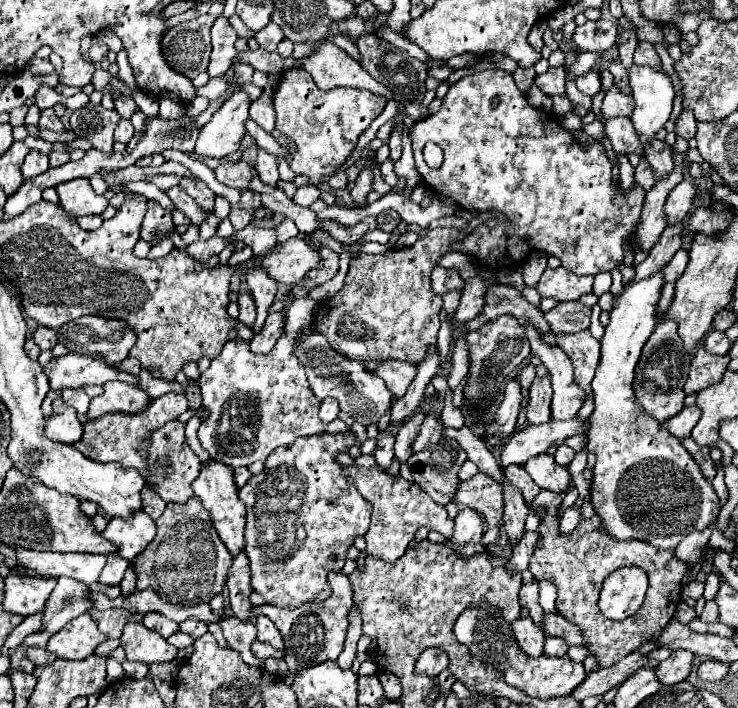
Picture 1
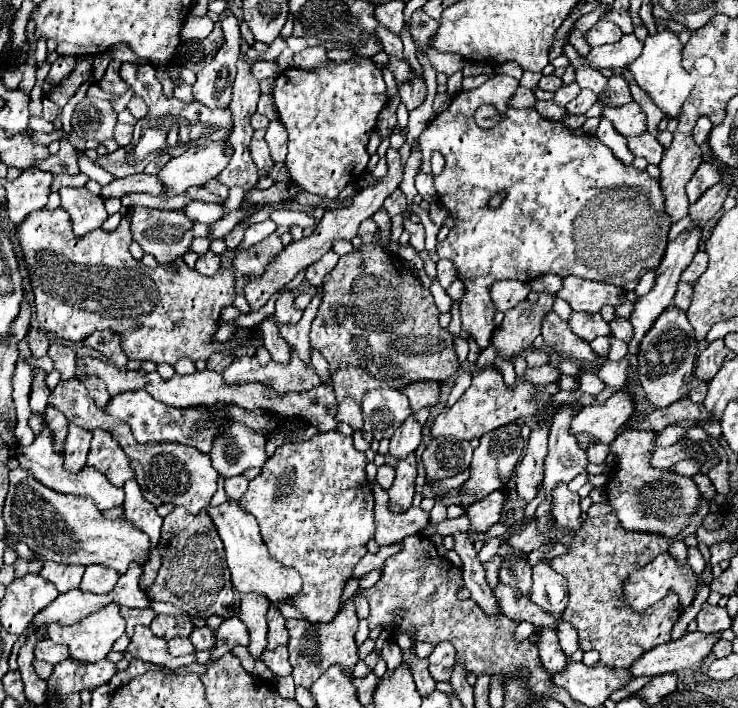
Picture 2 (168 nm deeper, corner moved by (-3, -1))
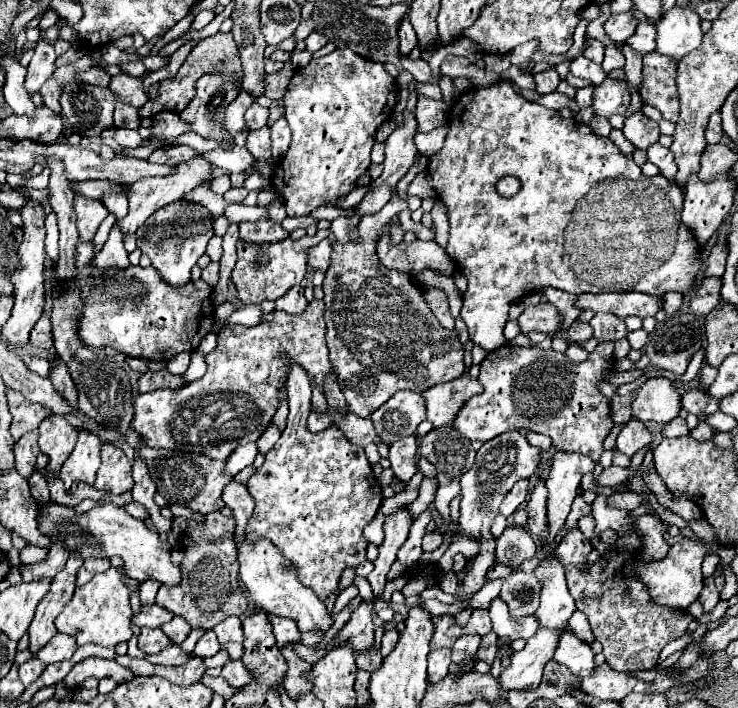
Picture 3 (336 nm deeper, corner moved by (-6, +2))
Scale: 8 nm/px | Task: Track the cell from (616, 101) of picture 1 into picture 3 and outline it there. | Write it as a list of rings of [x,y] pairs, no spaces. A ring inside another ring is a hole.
[[[637,112],[625,120],[623,134],[635,148],[647,150],[651,144],[659,140],[659,126],[655,120],[649,120],[641,112]]]

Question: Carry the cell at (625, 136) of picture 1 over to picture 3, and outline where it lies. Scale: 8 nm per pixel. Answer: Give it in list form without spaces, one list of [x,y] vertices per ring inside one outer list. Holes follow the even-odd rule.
[[[657,142],[657,144],[653,144],[653,148],[647,150],[647,156],[649,156],[649,162],[653,162],[665,178],[669,178],[669,180],[675,178],[677,164],[673,162],[673,154],[669,148],[665,148]]]

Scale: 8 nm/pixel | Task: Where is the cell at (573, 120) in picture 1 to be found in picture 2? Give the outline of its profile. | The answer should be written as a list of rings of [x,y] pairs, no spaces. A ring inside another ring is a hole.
[[[582,91],[574,101],[566,105],[566,111],[570,115],[584,115],[594,105],[594,101],[596,101],[596,95],[592,91]]]

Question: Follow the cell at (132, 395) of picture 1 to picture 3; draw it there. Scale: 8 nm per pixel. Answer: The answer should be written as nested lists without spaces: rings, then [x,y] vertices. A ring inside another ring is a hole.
[[[313,300],[303,314],[291,316],[279,310],[273,310],[269,316],[263,316],[257,326],[225,326],[217,334],[217,348],[205,356],[207,372],[203,378],[191,382],[189,386],[177,390],[153,390],[141,394],[135,400],[135,420],[133,426],[137,432],[145,436],[145,444],[149,448],[165,448],[165,450],[185,450],[195,454],[205,454],[213,460],[227,460],[231,452],[247,442],[257,442],[267,426],[273,422],[273,416],[279,408],[279,390],[285,388],[289,364],[299,364],[307,370],[309,378],[315,380],[317,388],[323,390],[323,382],[327,376],[335,376],[329,350],[325,342],[325,320],[323,320],[323,300]]]

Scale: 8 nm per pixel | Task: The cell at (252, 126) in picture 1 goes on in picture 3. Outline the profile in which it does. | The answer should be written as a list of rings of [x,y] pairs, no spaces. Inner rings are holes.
[[[257,102],[245,112],[245,124],[249,130],[259,130],[261,126],[267,124],[267,118],[269,118],[269,110],[261,108]]]

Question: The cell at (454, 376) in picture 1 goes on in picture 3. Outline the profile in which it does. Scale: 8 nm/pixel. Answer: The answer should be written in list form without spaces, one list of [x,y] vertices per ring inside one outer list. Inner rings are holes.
[[[581,320],[573,322],[567,332],[569,332],[569,340],[575,342],[575,344],[585,342],[585,340],[589,340],[593,336],[593,328],[587,322],[581,322]]]

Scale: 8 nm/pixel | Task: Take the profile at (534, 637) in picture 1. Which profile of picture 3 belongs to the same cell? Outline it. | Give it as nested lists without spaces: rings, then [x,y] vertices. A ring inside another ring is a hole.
[[[565,632],[565,636],[559,638],[559,646],[553,656],[553,660],[557,664],[567,666],[573,674],[577,674],[581,678],[593,674],[593,670],[595,670],[593,658],[595,658],[595,654],[593,654],[591,646],[583,640],[577,640],[577,636],[573,636],[571,632]]]

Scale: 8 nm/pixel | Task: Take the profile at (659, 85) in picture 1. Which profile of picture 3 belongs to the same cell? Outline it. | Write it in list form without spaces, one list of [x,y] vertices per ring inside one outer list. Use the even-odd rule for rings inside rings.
[[[673,6],[657,22],[657,52],[681,60],[687,52],[699,48],[703,38],[701,18],[689,6]]]

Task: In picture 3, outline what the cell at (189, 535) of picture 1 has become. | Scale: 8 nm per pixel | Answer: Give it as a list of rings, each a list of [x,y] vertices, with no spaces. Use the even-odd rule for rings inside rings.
[[[221,512],[207,514],[207,520],[201,524],[191,520],[181,546],[185,552],[185,560],[181,564],[183,580],[177,588],[161,586],[157,592],[157,604],[165,606],[175,616],[185,618],[191,628],[211,630],[227,616],[243,616],[249,608],[249,600],[243,596],[243,588],[239,588],[239,562],[237,548],[233,544],[233,532],[235,518],[223,516]]]

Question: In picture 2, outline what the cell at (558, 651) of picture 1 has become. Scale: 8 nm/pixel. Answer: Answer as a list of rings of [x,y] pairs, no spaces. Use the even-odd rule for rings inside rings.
[[[560,621],[556,633],[558,633],[558,641],[560,641],[560,647],[562,647],[564,655],[570,659],[572,653],[578,649],[578,635],[576,635],[574,627],[566,621]]]

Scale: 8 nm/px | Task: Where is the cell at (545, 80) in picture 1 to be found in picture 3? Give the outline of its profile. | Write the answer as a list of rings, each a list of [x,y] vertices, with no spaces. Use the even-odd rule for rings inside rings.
[[[553,68],[539,72],[539,74],[533,74],[533,78],[535,78],[535,92],[539,92],[539,94],[555,92],[555,88],[559,84],[559,74]]]

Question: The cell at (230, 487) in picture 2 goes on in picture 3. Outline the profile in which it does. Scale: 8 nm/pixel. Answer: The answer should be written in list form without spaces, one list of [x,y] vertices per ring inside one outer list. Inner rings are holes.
[[[235,480],[225,488],[223,492],[223,500],[225,504],[233,510],[233,518],[237,520],[237,530],[235,530],[235,542],[239,544],[241,538],[245,536],[245,526],[253,514],[255,502],[251,498],[251,494],[247,492],[247,488],[243,484],[237,484]]]

